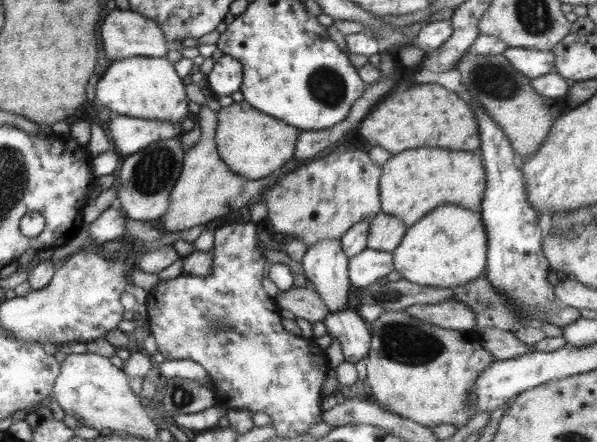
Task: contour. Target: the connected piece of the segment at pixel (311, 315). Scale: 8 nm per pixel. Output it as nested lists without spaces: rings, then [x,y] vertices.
[[[294,286],[290,290],[278,291],[273,300],[280,310],[290,310],[296,318],[304,318],[311,324],[323,321],[329,313],[322,297],[313,289]]]

